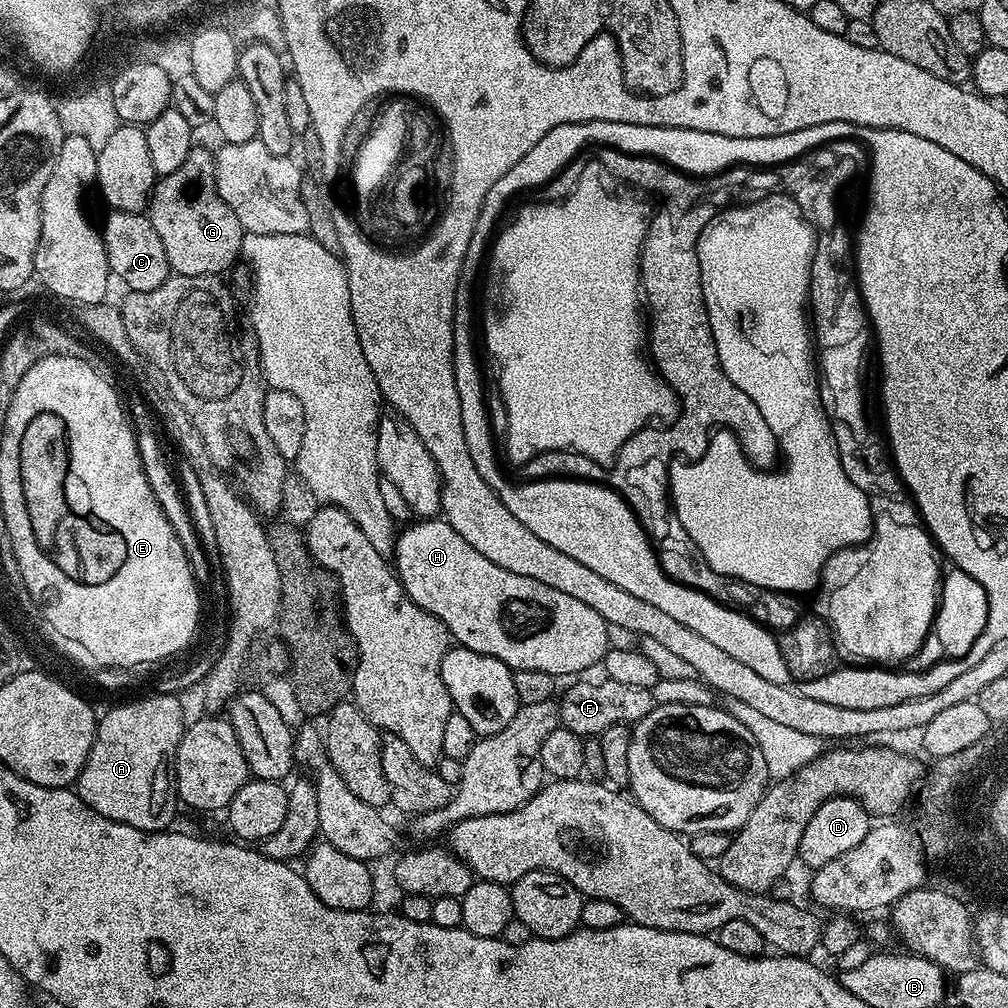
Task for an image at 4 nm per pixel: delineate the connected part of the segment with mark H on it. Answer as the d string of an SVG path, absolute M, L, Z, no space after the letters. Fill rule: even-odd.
M420 518L415 522L417 524L410 525L405 532L403 529L396 537L394 571L400 577L400 585L406 590L408 597L418 606L422 606L422 610L434 614L434 618L443 622L448 627L449 637L459 647L469 648L478 654L486 654L490 658L498 658L507 668L513 670L518 668L522 670L546 670L546 674L557 678L572 676L575 672L584 672L587 668L594 667L595 664L597 667L603 661L609 647L606 638L608 623L602 618L602 614L590 610L590 606L578 602L578 598L570 598L570 594L562 594L562 590L554 590L554 586L546 586L546 582L538 582L538 578L526 578L526 574L514 574L510 570L502 570L502 566L490 562L490 558L486 558L486 554L478 554L478 550L474 550L474 546L470 546L470 542L466 542L466 538L462 538L462 534L458 534L458 530L454 530L454 526L450 526L447 520L443 518Z

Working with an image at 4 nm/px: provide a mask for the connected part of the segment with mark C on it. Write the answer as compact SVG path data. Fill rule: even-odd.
M138 212L107 213L109 216L102 223L102 235L106 246L108 270L125 284L128 292L145 292L158 290L162 282L170 275L166 250L162 247L162 238L158 238L158 230L148 221L147 215Z

